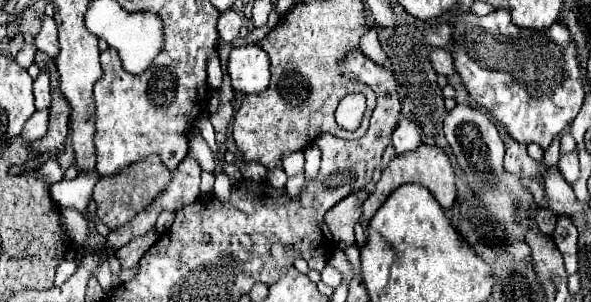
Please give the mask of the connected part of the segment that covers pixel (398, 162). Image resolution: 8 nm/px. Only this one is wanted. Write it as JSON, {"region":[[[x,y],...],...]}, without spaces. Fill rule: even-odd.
{"region":[[[418,145],[418,149],[410,151],[410,153],[402,153],[402,155],[396,155],[388,167],[382,171],[382,177],[380,181],[376,183],[376,189],[370,193],[370,197],[366,199],[364,203],[364,225],[372,219],[372,215],[378,211],[378,207],[386,201],[386,197],[400,185],[404,183],[418,183],[422,187],[426,187],[434,197],[436,201],[444,207],[444,209],[450,209],[454,205],[454,199],[456,199],[456,185],[454,185],[454,171],[452,171],[452,165],[450,165],[450,159],[448,155],[436,147],[436,145]]]}

